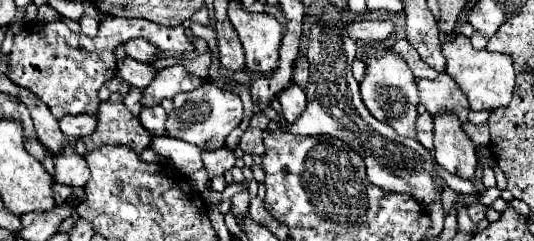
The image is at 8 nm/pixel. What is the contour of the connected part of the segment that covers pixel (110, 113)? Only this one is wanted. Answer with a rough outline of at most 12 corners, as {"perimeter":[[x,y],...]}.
{"perimeter":[[121,96],[103,102],[99,124],[85,146],[149,148],[153,134],[143,128]]}

